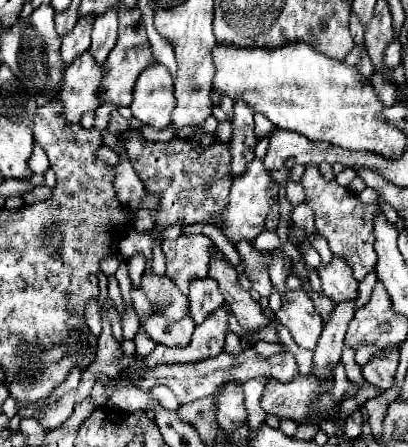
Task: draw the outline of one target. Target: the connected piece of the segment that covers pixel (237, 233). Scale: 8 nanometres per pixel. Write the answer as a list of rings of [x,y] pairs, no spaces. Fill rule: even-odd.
[[[254,158],[250,162],[250,166],[246,168],[246,174],[240,174],[238,178],[234,178],[232,190],[230,190],[230,202],[226,206],[226,210],[220,214],[220,222],[224,224],[222,232],[226,234],[226,238],[236,244],[242,238],[254,240],[266,224],[266,216],[270,212],[270,208],[276,204],[274,196],[270,194],[270,184],[272,184],[272,176],[270,172],[264,168],[264,162],[260,158]]]

